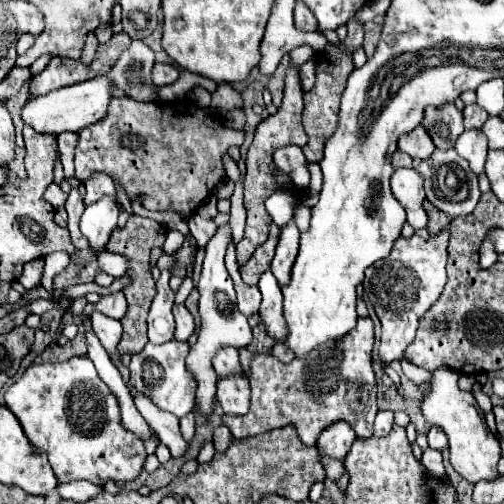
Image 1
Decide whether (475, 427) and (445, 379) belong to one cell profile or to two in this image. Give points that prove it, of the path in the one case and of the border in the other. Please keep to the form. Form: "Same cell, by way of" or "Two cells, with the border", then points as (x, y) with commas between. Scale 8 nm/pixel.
Same cell, by way of (455, 406)

